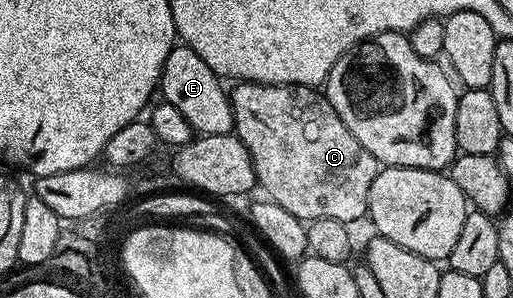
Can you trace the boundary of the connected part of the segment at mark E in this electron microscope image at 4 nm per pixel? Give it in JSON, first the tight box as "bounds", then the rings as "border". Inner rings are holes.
{"bounds":[160,45,234,136],"border":[[[176,45],[168,53],[166,64],[162,67],[160,95],[165,102],[171,103],[180,113],[184,113],[184,121],[199,136],[228,135],[234,129],[234,114],[230,104],[227,88],[222,88],[223,80],[217,70],[204,62],[204,57],[185,45]]]}

